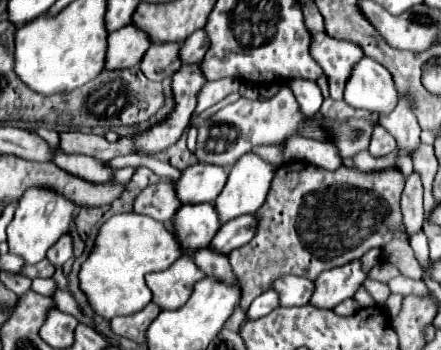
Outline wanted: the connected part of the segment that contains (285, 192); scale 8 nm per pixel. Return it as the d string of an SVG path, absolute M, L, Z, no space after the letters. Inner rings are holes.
M288 162L278 166L266 202L254 214L254 218L258 218L254 238L250 240L250 244L230 252L228 256L230 266L242 286L242 308L246 310L256 296L270 290L272 280L280 274L296 274L314 280L324 270L358 260L370 248L388 244L394 238L396 230L402 230L408 236L400 212L400 194L404 190L404 182L406 178L402 178L398 170L390 168L368 174L346 166L330 172L310 162Z

